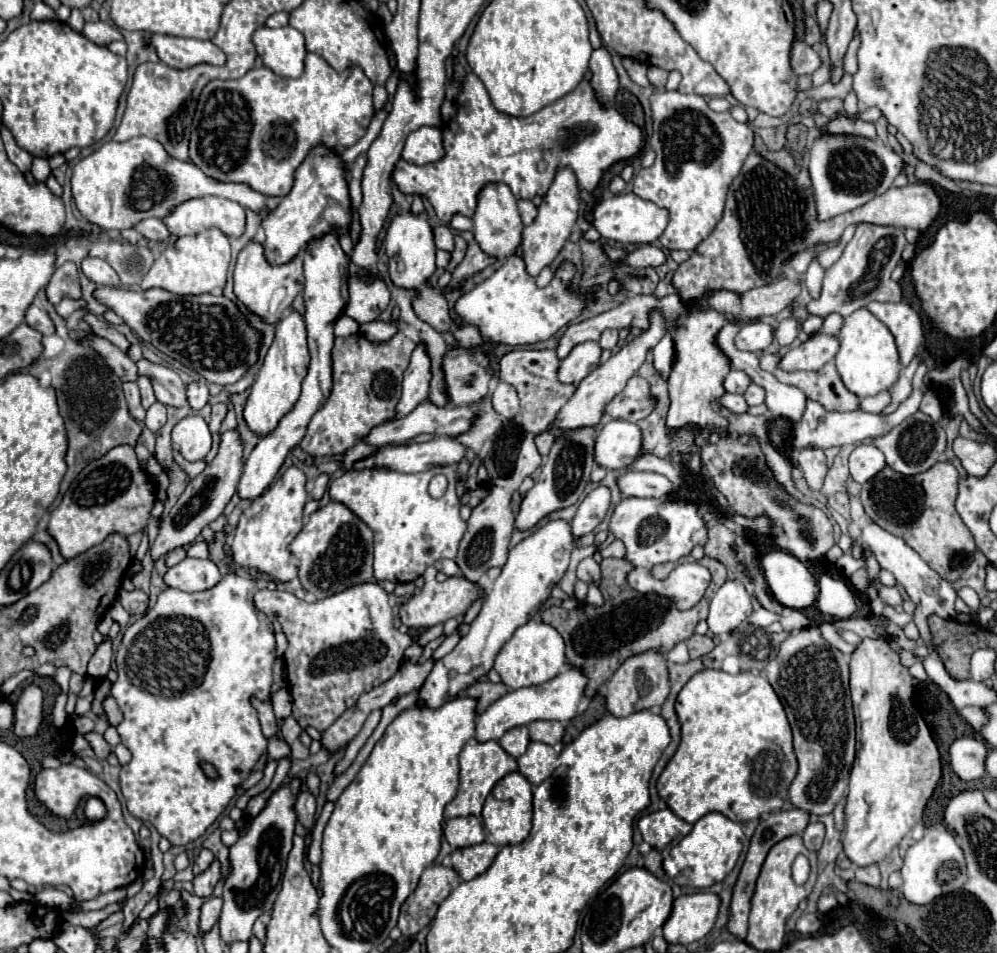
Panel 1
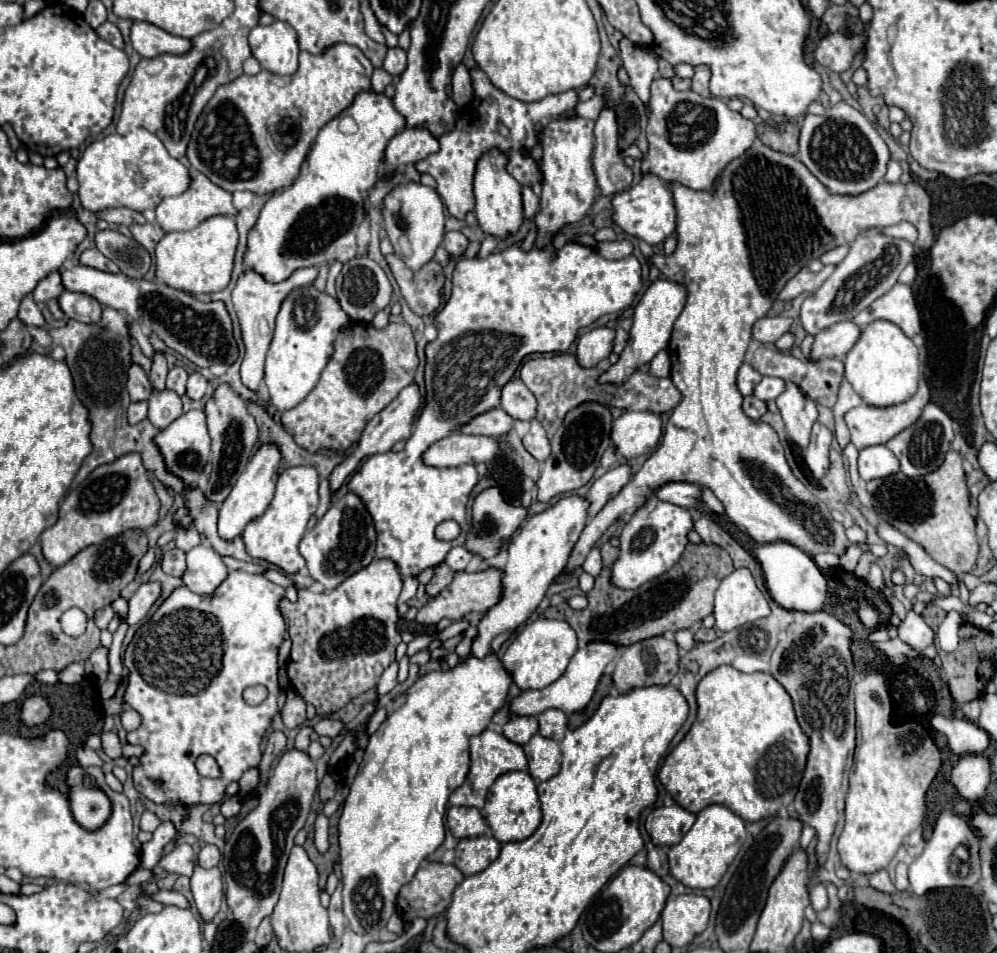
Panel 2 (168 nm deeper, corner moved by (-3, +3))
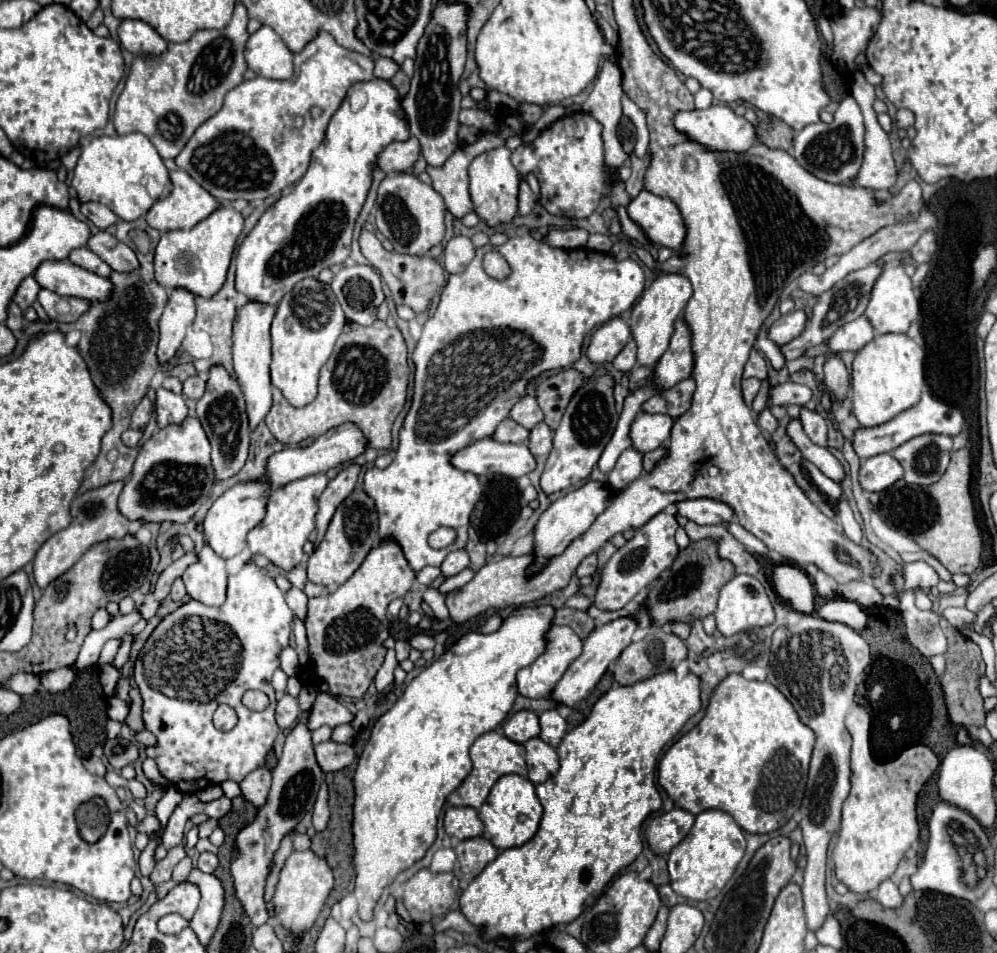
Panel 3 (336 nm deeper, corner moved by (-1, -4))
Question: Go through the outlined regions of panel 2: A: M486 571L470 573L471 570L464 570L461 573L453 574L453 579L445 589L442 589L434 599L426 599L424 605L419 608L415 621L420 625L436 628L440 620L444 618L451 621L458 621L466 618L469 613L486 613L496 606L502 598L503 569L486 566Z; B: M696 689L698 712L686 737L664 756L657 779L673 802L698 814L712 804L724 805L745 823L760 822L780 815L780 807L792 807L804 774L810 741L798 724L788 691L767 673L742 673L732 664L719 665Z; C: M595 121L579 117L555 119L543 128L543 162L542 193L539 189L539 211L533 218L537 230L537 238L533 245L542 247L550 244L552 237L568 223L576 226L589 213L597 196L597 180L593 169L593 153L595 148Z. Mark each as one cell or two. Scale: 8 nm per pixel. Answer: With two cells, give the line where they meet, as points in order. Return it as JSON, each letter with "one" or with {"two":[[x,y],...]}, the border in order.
{"A":"one","B":"one","C":"one"}

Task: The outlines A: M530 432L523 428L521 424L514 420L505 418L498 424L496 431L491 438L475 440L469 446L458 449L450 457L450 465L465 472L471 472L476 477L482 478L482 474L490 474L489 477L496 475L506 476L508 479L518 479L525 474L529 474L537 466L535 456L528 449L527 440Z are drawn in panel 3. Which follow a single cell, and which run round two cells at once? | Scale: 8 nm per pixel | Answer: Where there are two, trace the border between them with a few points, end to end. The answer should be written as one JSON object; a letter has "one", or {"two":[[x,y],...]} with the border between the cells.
{"A":{"two":[[491,439],[503,442],[526,443]]}}

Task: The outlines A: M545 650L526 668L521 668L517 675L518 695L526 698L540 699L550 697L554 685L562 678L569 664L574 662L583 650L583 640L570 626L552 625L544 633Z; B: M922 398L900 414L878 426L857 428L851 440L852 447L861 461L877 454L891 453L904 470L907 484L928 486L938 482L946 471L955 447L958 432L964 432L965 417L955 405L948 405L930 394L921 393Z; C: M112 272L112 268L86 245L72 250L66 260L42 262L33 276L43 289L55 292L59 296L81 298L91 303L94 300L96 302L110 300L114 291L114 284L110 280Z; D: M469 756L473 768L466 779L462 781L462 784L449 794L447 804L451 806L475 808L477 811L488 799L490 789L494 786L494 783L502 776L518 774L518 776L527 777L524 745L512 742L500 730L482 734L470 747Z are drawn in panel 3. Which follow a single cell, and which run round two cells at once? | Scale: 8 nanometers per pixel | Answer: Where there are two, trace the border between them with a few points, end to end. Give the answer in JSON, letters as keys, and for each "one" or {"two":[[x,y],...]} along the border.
{"A":"one","B":{"two":[[955,438],[943,433],[921,433],[904,441],[891,453]]},"C":{"two":[[67,259],[80,267],[109,278]]},"D":"one"}

